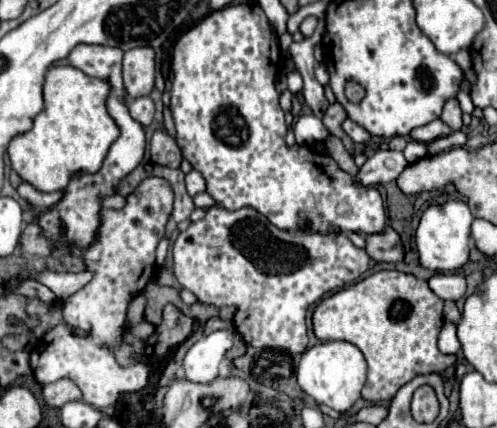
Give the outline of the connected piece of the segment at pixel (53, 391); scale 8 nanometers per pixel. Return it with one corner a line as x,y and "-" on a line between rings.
58,380
42,388
42,398
50,408
62,408
66,402
80,400
82,392
72,380

